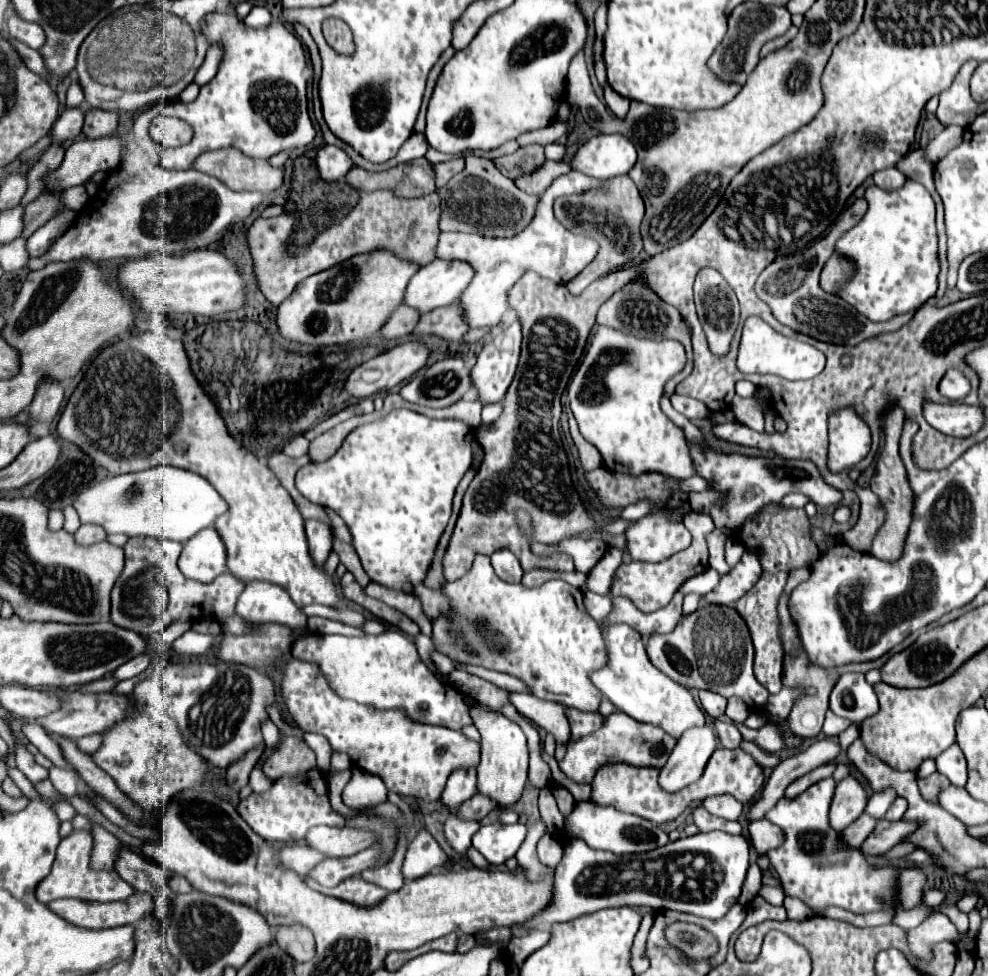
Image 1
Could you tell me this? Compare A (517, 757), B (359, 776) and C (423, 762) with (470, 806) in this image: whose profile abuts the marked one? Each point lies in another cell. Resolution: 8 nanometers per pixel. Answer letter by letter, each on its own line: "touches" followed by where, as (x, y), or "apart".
A: touches (489, 796)
B: apart
C: apart

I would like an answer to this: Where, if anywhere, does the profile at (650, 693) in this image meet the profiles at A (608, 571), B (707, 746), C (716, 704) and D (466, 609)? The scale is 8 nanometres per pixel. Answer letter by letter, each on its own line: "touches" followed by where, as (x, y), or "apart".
A: touches (597, 592)
B: touches (691, 728)
C: touches (699, 704)
D: touches (604, 653)

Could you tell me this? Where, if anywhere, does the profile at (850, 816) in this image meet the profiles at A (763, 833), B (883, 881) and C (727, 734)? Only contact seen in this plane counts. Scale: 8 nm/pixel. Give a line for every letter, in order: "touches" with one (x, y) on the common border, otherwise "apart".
A: apart
B: touches (830, 808)
C: apart

